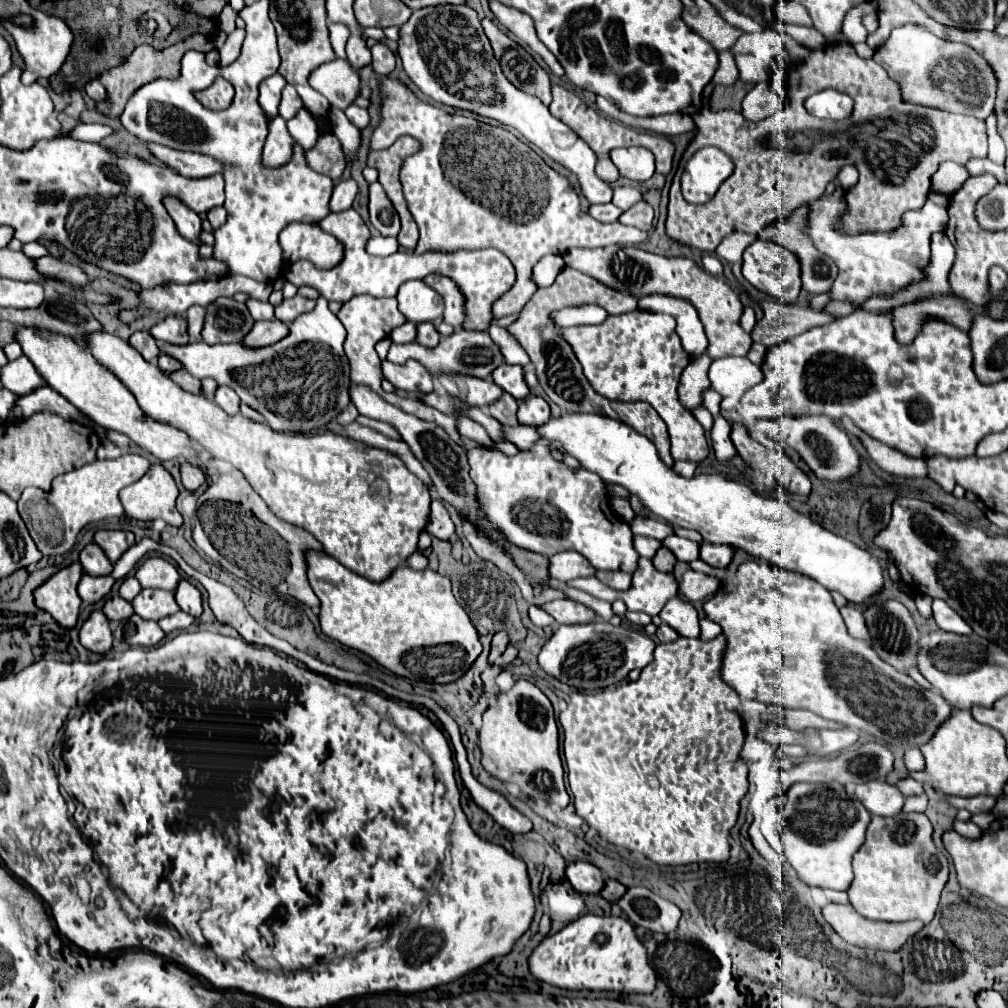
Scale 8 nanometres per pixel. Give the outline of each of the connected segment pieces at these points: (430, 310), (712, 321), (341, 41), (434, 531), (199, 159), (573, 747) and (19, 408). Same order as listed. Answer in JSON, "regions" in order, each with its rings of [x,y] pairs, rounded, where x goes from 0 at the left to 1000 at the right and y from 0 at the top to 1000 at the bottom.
{"regions":[[[[409,278],[399,282],[393,296],[397,302],[397,310],[407,319],[417,321],[417,319],[431,319],[438,315],[440,310],[438,294],[433,292],[419,278]]],[[[599,244],[599,246],[567,246],[560,252],[562,264],[571,266],[605,286],[637,294],[637,292],[665,292],[679,296],[688,302],[688,306],[694,312],[694,317],[700,325],[702,345],[700,351],[704,355],[714,353],[740,353],[740,349],[746,343],[746,335],[738,325],[734,323],[736,313],[736,300],[728,292],[728,288],[716,278],[710,276],[698,268],[694,268],[687,258],[683,256],[659,256],[645,252],[641,248],[629,246],[629,244]]],[[[325,22],[325,30],[327,30],[327,42],[329,42],[329,48],[333,52],[335,58],[343,58],[343,40],[345,40],[345,28],[341,24],[331,24],[331,22]]],[[[429,496],[427,500],[427,514],[425,514],[425,530],[437,534],[437,536],[446,536],[450,532],[450,518],[444,512],[444,506],[437,496]]],[[[149,143],[149,149],[157,159],[161,159],[165,165],[169,165],[171,169],[175,169],[177,173],[181,173],[185,177],[204,177],[204,175],[216,173],[220,169],[218,167],[220,163],[210,155],[171,149],[171,147],[157,145],[157,143]]],[[[716,629],[704,637],[696,637],[690,633],[675,633],[665,639],[653,639],[651,647],[649,647],[649,655],[637,663],[633,675],[625,677],[620,675],[598,684],[570,685],[565,688],[563,702],[556,708],[556,716],[560,720],[560,748],[562,748],[562,756],[563,756],[563,778],[569,788],[571,808],[577,810],[583,815],[583,819],[591,821],[597,833],[601,833],[609,839],[619,839],[627,845],[635,845],[635,847],[643,849],[645,853],[649,853],[651,857],[659,857],[659,859],[663,859],[663,857],[673,859],[673,857],[687,857],[687,855],[720,855],[722,853],[724,821],[732,813],[734,794],[738,792],[738,788],[742,784],[742,760],[734,752],[734,744],[738,738],[736,712],[732,708],[734,690],[728,683],[718,679],[718,675],[714,673],[716,647],[718,647],[718,631]]],[[[48,381],[44,385],[38,385],[36,389],[20,395],[16,399],[10,415],[16,415],[16,417],[20,417],[20,413],[28,415],[28,413],[32,413],[34,409],[40,409],[40,407],[56,409],[56,411],[63,413],[65,417],[83,417],[83,413],[77,409],[77,405],[73,401],[69,401],[62,391],[58,391]]]]}

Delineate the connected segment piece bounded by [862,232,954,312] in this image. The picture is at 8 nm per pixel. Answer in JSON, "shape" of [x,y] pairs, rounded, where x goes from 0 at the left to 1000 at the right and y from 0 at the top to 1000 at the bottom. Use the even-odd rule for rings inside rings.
{"shape":[[[929,230],[925,232],[923,248],[925,248],[923,260],[915,266],[915,272],[917,272],[915,278],[905,278],[903,282],[893,286],[893,290],[865,294],[855,305],[862,310],[877,310],[908,300],[909,297],[935,294],[937,290],[944,290],[940,286],[940,270],[946,260],[946,244],[942,242],[937,230]]]}

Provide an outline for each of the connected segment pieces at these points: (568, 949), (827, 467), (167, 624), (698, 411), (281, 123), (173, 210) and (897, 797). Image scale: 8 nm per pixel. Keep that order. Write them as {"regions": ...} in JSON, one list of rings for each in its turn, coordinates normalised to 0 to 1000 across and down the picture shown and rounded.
{"regions":[[[[579,907],[556,925],[540,931],[526,948],[526,964],[562,982],[607,982],[643,986],[651,978],[651,965],[645,958],[642,941],[627,917],[615,909]]],[[[774,413],[768,417],[758,417],[756,427],[760,433],[772,437],[774,440],[792,446],[792,450],[815,478],[839,476],[851,468],[851,448],[843,440],[839,429],[833,427],[821,413]]],[[[175,607],[175,609],[171,609],[171,611],[165,611],[165,613],[161,613],[157,619],[159,619],[159,623],[167,629],[167,627],[173,627],[173,625],[185,625],[188,619],[192,619],[194,617],[194,613],[192,611],[188,611],[188,609],[185,609],[185,607]]],[[[696,402],[687,407],[690,416],[694,419],[699,428],[704,428],[707,423],[707,415],[704,409]]],[[[274,115],[274,119],[268,119],[266,127],[266,137],[260,149],[260,159],[258,163],[262,167],[278,167],[288,161],[290,157],[290,147],[294,145],[294,139],[288,135],[284,127],[284,119]]],[[[163,194],[163,204],[165,204],[167,212],[171,214],[177,230],[179,230],[183,236],[187,236],[188,240],[196,242],[196,232],[198,232],[198,228],[200,228],[196,212],[194,212],[192,208],[188,208],[188,206],[187,206],[179,196],[175,196],[175,194]]],[[[873,774],[851,778],[849,792],[859,800],[863,808],[869,810],[889,810],[897,800],[895,786],[889,780]]]]}

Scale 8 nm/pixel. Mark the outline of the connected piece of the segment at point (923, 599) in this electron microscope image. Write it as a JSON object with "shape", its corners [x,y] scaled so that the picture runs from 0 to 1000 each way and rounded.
{"shape":[[[911,589],[911,591],[907,593],[907,597],[909,597],[911,607],[913,607],[917,613],[923,613],[923,611],[925,611],[925,591]]]}

